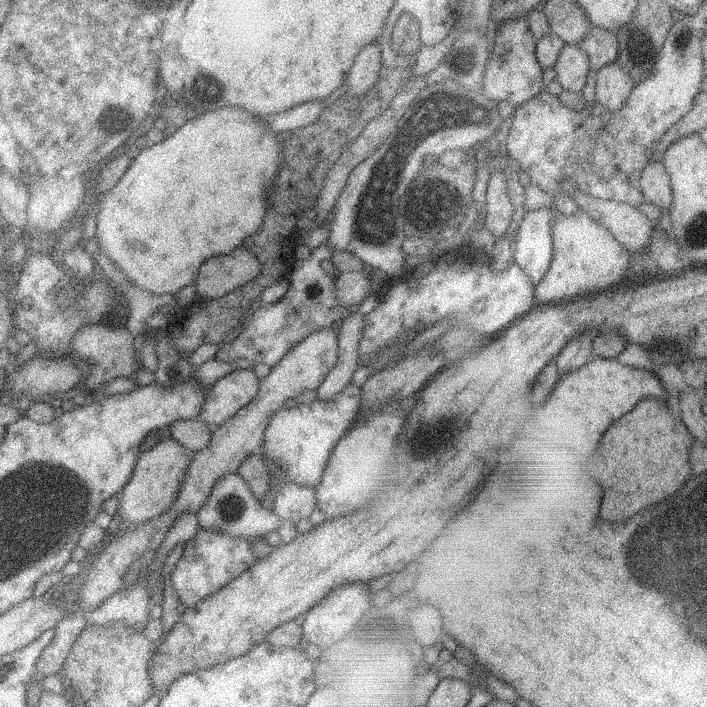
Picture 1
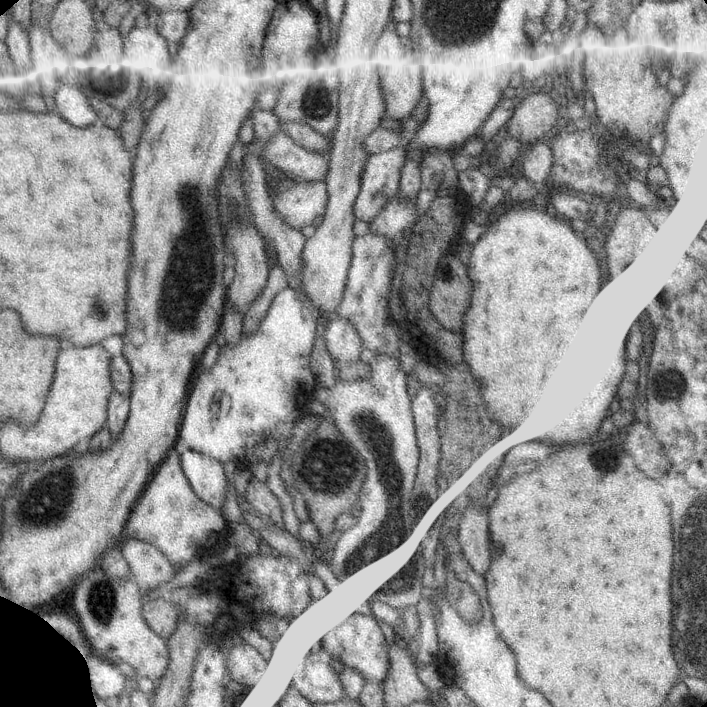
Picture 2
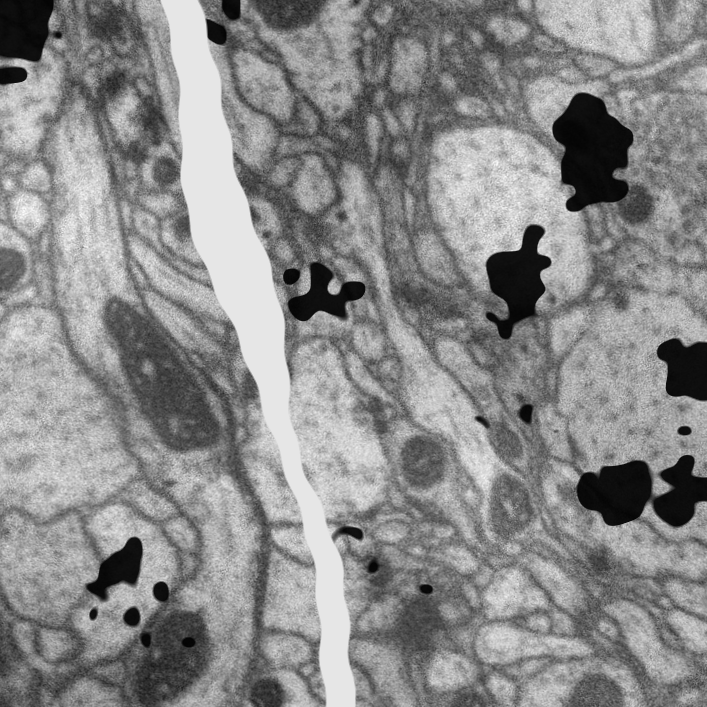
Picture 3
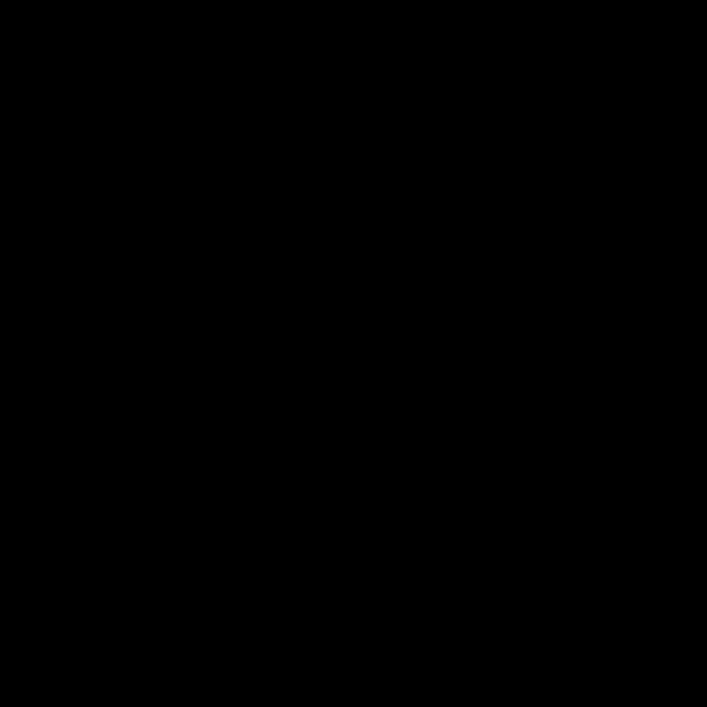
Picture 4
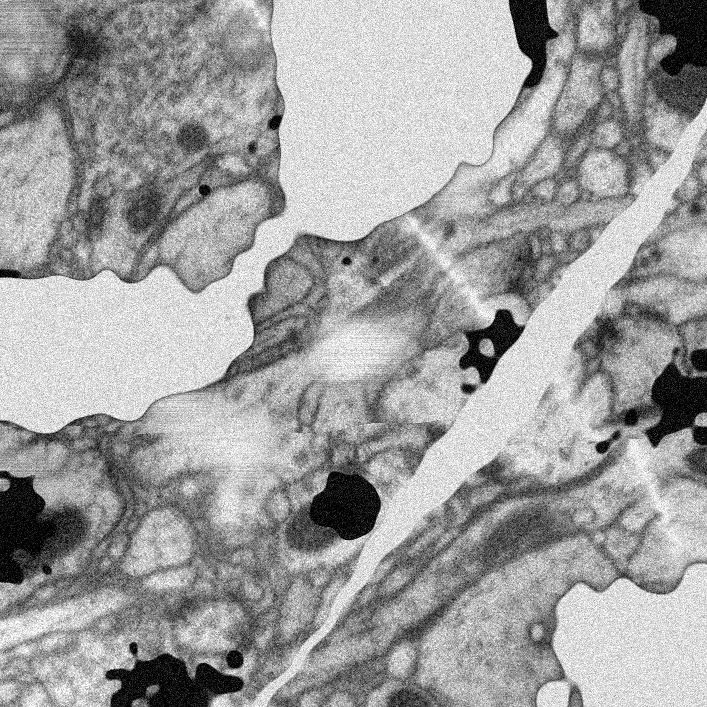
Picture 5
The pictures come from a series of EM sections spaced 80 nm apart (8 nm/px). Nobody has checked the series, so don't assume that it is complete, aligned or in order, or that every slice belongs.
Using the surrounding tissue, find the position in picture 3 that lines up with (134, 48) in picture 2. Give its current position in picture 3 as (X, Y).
(19, 220)

